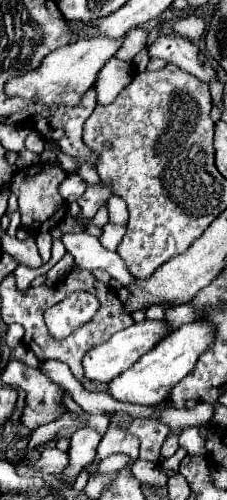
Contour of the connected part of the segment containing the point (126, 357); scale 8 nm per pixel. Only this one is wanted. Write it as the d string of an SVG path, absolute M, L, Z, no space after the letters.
M140 321L130 325L128 329L122 329L118 333L114 333L106 343L90 349L84 357L82 357L82 367L84 367L84 379L86 381L96 381L96 383L110 383L114 377L118 377L118 373L122 373L122 369L130 367L134 361L138 361L138 357L142 357L142 353L148 353L150 347L154 347L156 343L162 341L162 337L166 335L168 325L166 321Z

